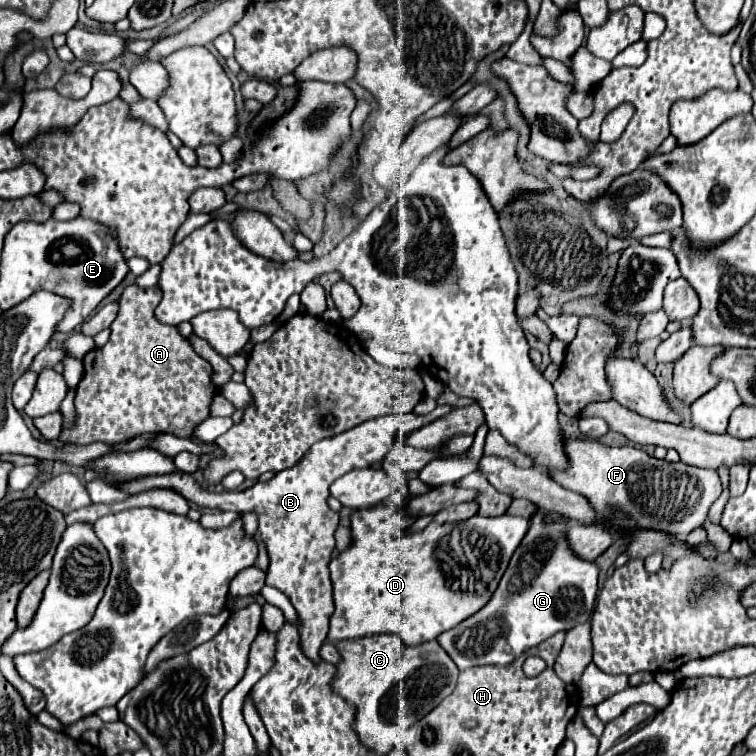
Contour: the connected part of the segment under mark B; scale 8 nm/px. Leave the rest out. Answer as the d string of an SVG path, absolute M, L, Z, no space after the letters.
M380 416L370 422L364 422L352 430L336 434L334 438L326 438L316 442L310 452L296 464L294 468L278 472L268 482L256 482L252 488L244 492L210 492L200 488L200 484L182 472L150 476L150 478L134 478L134 482L124 482L116 486L128 496L152 490L152 488L168 488L176 490L188 502L210 508L210 510L232 510L236 514L256 512L258 514L258 530L268 548L270 568L266 576L266 584L278 588L288 596L292 606L298 612L300 620L300 638L304 654L314 662L320 660L320 646L328 634L328 622L334 612L332 602L332 582L328 574L328 562L334 550L334 532L338 528L338 512L328 506L328 488L330 484L346 474L352 468L366 468L374 462L380 462L386 452L396 442L396 416Z

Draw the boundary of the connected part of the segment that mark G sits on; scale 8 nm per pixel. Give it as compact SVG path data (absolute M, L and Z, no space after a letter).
M538 510L518 550L512 554L494 598L478 614L438 636L440 646L458 670L486 664L506 666L526 648L538 646L556 632L590 620L598 594L598 566L572 552L566 530L566 522L546 522L542 510Z

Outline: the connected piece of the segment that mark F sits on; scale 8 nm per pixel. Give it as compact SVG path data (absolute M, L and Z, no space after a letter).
M566 438L566 458L570 458L570 466L566 470L554 470L550 474L558 484L574 490L590 500L596 510L606 510L606 506L618 506L624 510L638 528L644 530L660 530L670 534L690 534L708 514L708 508L722 492L722 482L716 470L686 466L684 462L666 462L654 456L646 456L646 452L622 446L606 446L588 438Z

